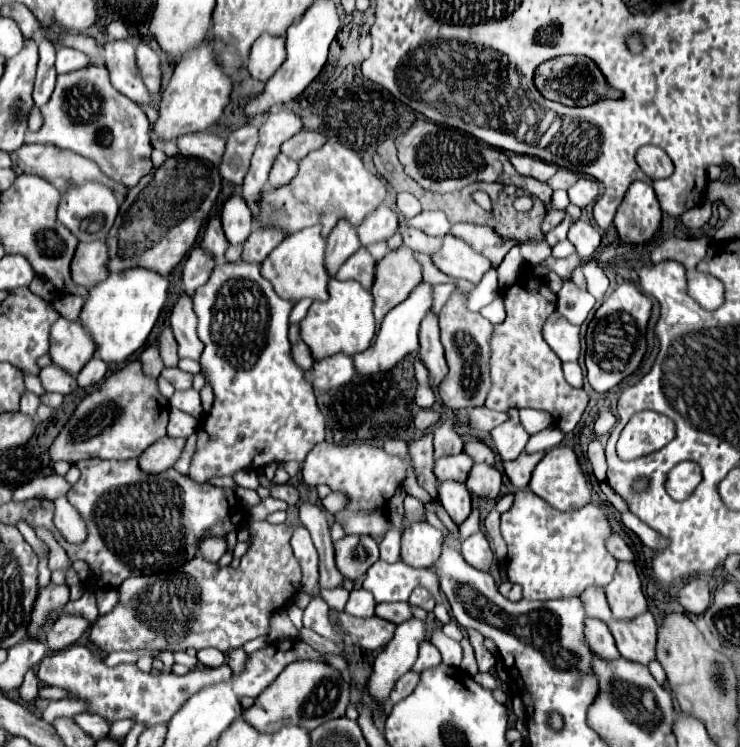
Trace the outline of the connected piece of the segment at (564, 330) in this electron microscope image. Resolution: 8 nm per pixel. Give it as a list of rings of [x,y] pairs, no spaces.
[[[554,312],[544,322],[544,340],[562,362],[574,362],[580,356],[580,326],[568,322],[560,312]]]

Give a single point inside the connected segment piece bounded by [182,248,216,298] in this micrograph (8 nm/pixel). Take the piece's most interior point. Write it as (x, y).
(197, 269)

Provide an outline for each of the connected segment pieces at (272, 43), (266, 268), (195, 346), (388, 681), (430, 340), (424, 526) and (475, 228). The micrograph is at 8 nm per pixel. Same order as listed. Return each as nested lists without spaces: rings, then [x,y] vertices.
[[[262,34],[250,50],[248,70],[254,78],[266,82],[284,60],[286,60],[286,38]]]
[[[320,224],[298,230],[268,254],[268,258],[262,262],[262,276],[274,284],[278,296],[290,298],[294,302],[298,302],[300,298],[328,300],[330,274],[324,264],[324,252],[326,252],[326,236],[322,236]]]
[[[182,294],[176,306],[172,308],[170,326],[178,342],[178,356],[198,362],[204,346],[196,334],[196,314],[192,310],[192,300],[188,300],[188,296]]]
[[[410,618],[396,626],[394,638],[388,642],[384,652],[374,660],[374,674],[370,676],[368,690],[370,694],[384,704],[396,680],[406,674],[418,656],[420,642],[426,640],[426,620]]]
[[[428,312],[424,318],[424,324],[420,326],[420,360],[430,372],[432,386],[440,386],[440,382],[448,374],[448,364],[444,358],[444,348],[440,344],[440,330],[438,330],[438,318]]]
[[[410,522],[402,534],[402,560],[414,568],[428,568],[442,548],[442,532],[428,522]]]
[[[462,222],[462,224],[454,224],[450,232],[454,236],[466,240],[468,244],[472,244],[472,248],[476,248],[476,252],[480,252],[482,256],[492,260],[494,268],[502,262],[502,258],[508,254],[508,250],[512,246],[516,246],[514,238],[504,238],[490,226]]]

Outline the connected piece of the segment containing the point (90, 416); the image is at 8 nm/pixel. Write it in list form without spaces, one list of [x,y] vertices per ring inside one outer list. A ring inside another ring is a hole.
[[[138,360],[128,362],[78,404],[74,416],[52,442],[50,458],[54,462],[78,462],[94,456],[108,460],[138,458],[148,446],[166,436],[168,414],[170,404],[164,396],[158,394],[156,380],[142,374]]]

